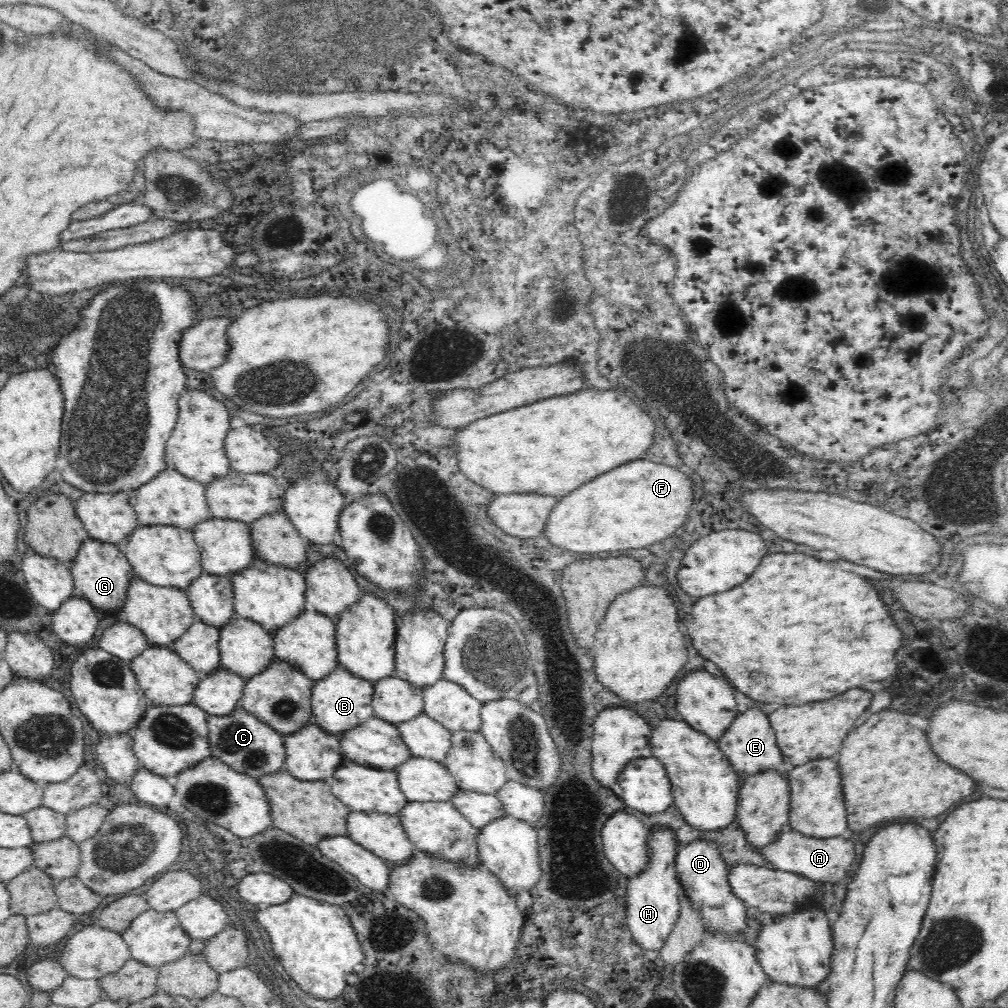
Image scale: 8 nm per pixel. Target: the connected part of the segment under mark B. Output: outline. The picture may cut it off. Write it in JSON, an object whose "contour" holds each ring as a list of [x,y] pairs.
{"contour":[[[340,664],[322,680],[314,681],[311,694],[313,721],[330,734],[341,738],[344,732],[360,726],[375,716],[372,706],[374,685],[369,680],[350,674]]]}

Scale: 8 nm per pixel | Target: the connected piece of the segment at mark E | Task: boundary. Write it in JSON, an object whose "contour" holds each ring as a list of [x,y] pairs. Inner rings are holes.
{"contour":[[[754,706],[754,708],[749,708],[743,713],[739,713],[736,718],[734,718],[734,722],[730,724],[730,728],[724,732],[724,736],[718,738],[716,741],[718,748],[726,755],[729,763],[737,772],[739,780],[744,780],[744,778],[748,778],[748,776],[754,776],[754,774],[758,774],[758,772],[764,772],[764,770],[768,770],[768,768],[769,770],[779,772],[784,778],[789,778],[789,773],[784,769],[784,757],[780,747],[778,747],[775,732],[772,726],[770,726],[770,722],[768,722],[768,708],[772,710],[774,706],[766,706],[766,708],[762,708],[762,710]]]}

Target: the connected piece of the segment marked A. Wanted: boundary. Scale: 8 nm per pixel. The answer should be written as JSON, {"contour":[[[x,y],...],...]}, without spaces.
{"contour":[[[789,823],[784,824],[778,838],[774,842],[770,842],[768,846],[760,849],[760,853],[764,855],[764,859],[771,868],[794,872],[813,881],[819,880],[824,884],[842,882],[846,878],[854,858],[856,858],[854,842],[846,840],[846,836],[812,838],[794,830]]]}

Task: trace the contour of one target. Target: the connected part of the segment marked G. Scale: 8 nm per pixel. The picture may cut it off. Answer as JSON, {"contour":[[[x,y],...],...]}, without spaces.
{"contour":[[[93,538],[84,540],[78,556],[72,562],[71,573],[75,582],[74,597],[85,598],[103,616],[110,612],[112,620],[120,618],[121,608],[126,602],[128,588],[134,578],[133,568],[122,546],[106,544]]]}

